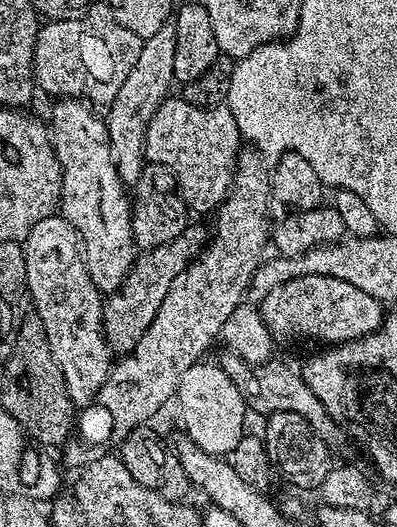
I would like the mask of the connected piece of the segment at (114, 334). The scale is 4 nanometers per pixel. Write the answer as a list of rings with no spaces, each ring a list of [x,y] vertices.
[[[191,223],[172,242],[164,242],[164,246],[147,248],[139,251],[134,257],[134,264],[128,270],[124,282],[105,297],[102,305],[102,332],[111,353],[125,354],[131,352],[144,338],[144,330],[152,326],[152,318],[156,318],[156,310],[160,310],[160,302],[172,290],[172,282],[180,278],[182,271],[193,261],[195,256],[206,247],[208,232],[200,225]]]

